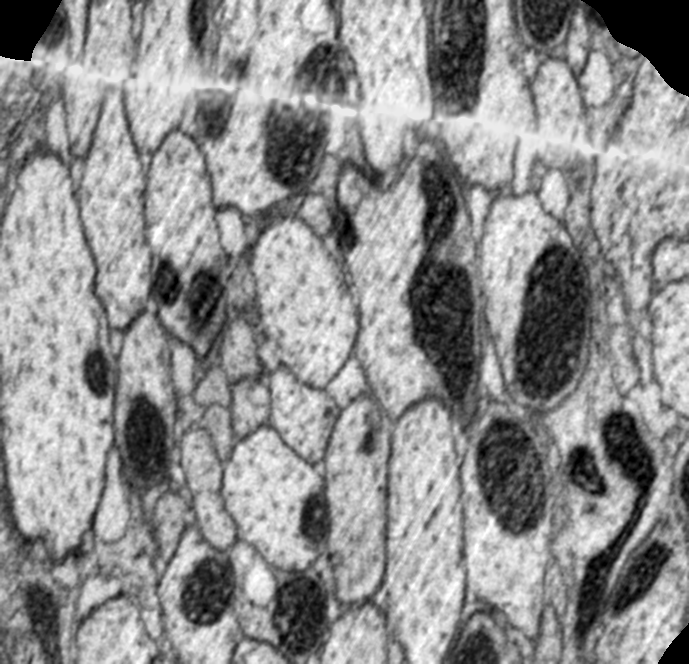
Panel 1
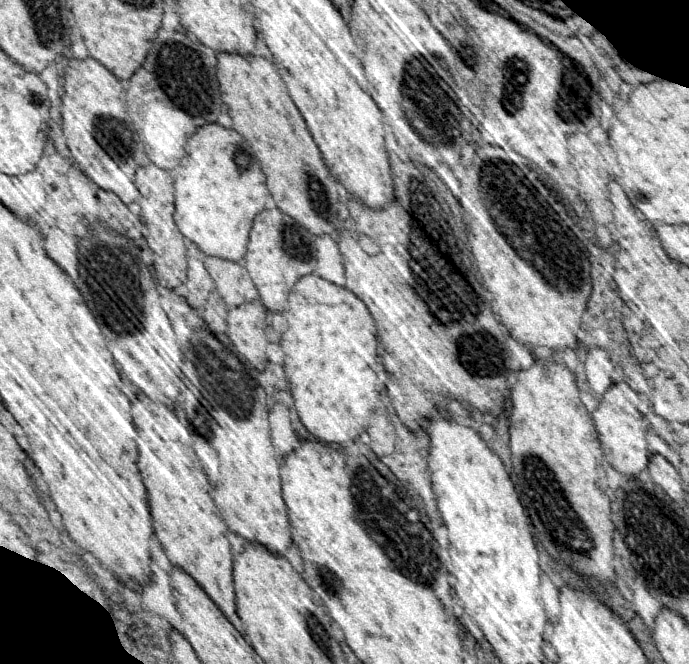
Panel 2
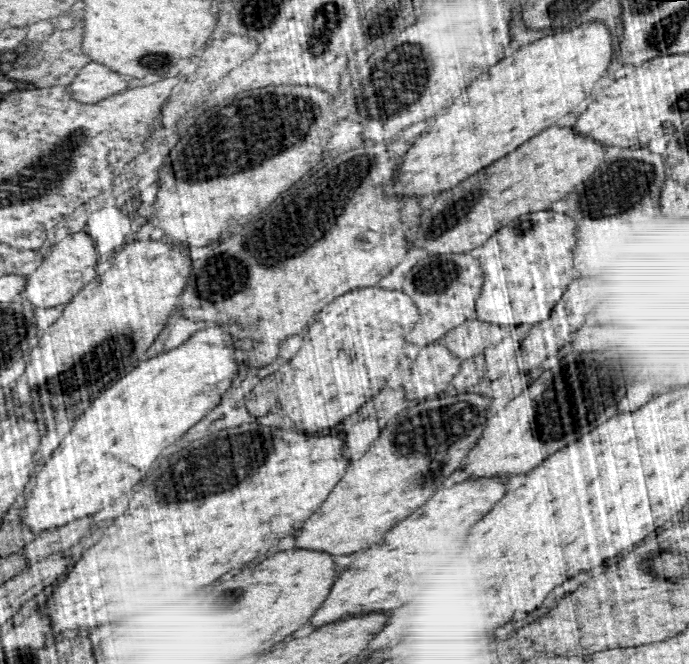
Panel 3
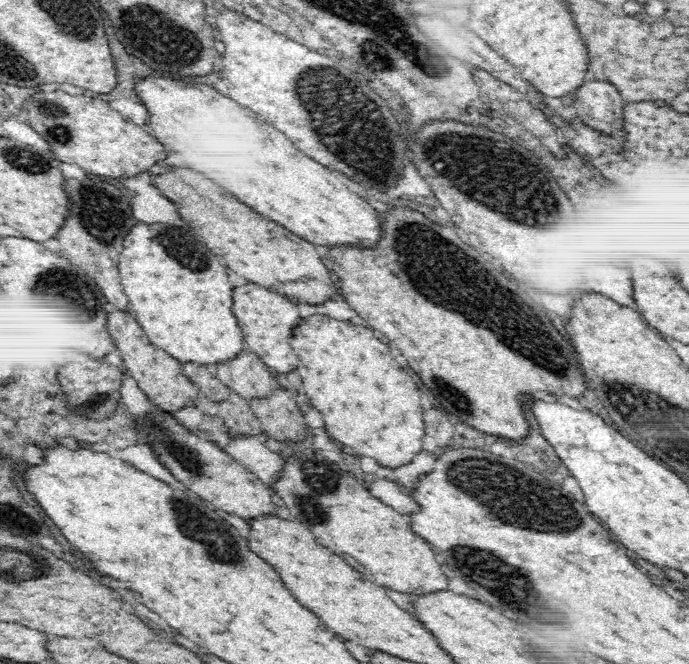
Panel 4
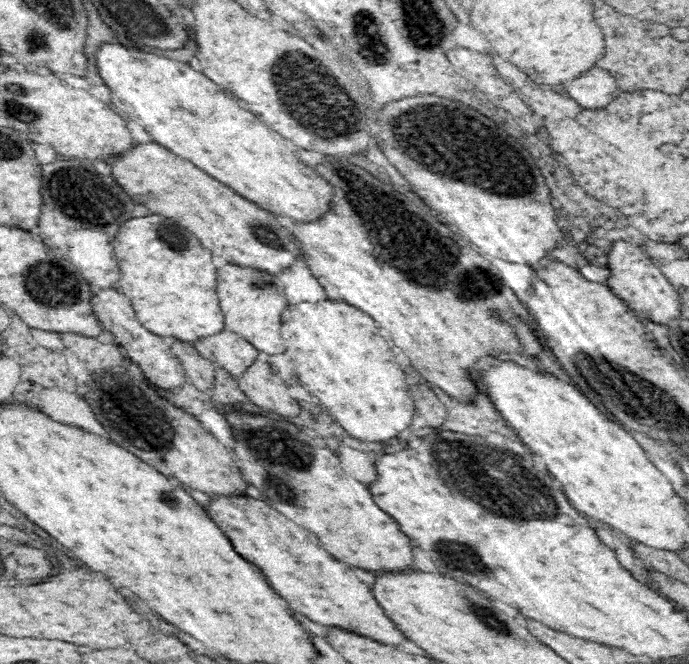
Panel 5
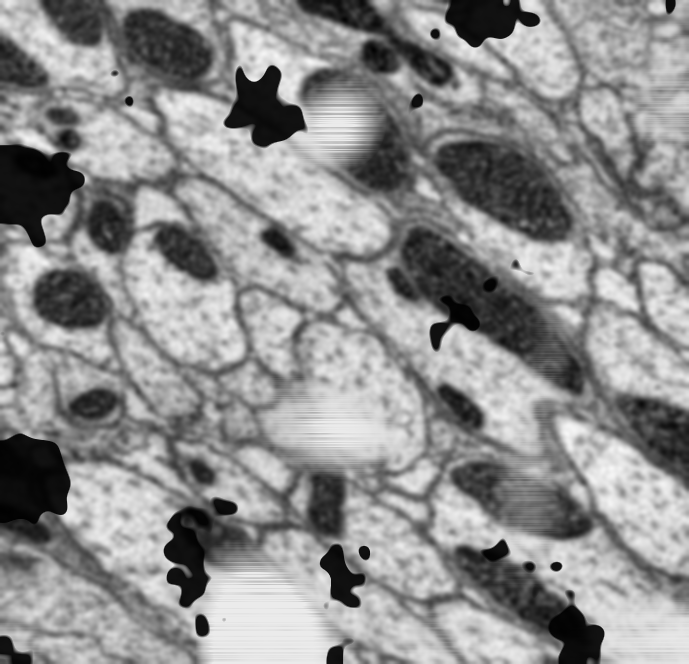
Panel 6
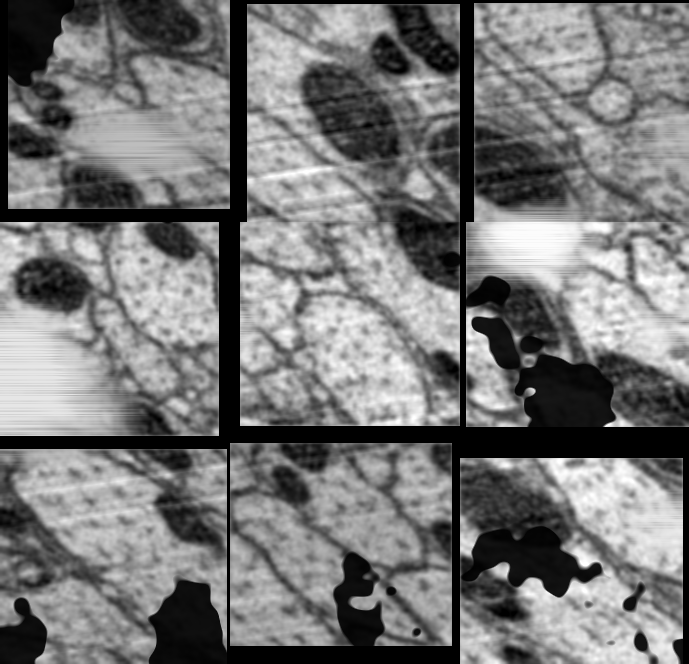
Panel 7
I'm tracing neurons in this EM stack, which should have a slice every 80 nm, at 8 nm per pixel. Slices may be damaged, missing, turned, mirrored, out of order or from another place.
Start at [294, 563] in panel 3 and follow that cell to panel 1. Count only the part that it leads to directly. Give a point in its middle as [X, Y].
[176, 43]

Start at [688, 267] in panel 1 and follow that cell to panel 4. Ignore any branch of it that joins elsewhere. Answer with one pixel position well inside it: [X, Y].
[600, 107]

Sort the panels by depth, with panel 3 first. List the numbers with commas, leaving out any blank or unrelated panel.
3, 2, 5, 1, 7, 4, 6

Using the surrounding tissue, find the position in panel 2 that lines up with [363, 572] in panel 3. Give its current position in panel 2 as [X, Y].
[208, 530]

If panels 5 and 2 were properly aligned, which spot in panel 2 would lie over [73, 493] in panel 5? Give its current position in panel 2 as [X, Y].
[29, 336]

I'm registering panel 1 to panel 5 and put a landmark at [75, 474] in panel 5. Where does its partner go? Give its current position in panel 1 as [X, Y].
[65, 472]

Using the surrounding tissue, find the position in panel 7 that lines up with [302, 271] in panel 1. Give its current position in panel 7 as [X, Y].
[385, 376]

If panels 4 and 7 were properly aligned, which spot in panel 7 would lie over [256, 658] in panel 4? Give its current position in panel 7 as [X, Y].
[248, 640]

